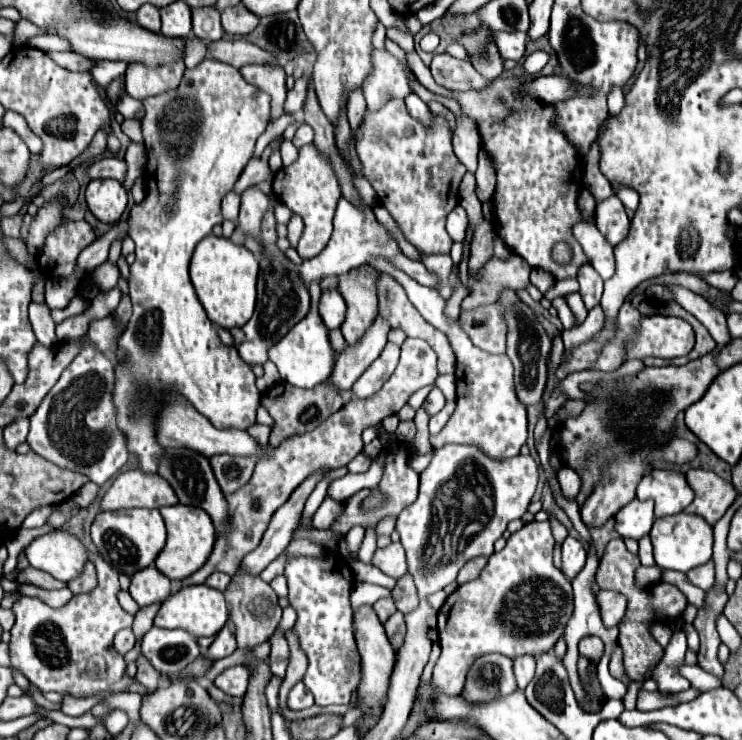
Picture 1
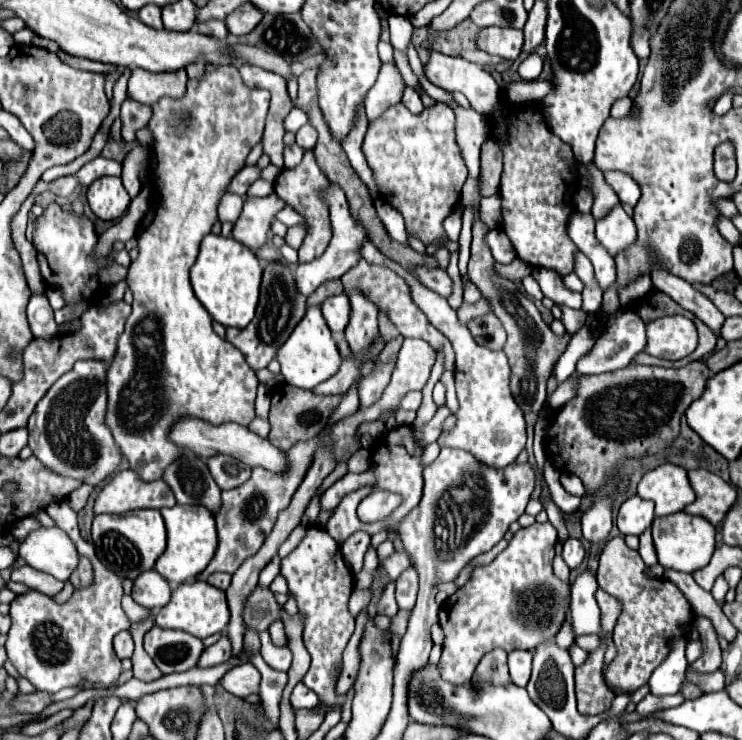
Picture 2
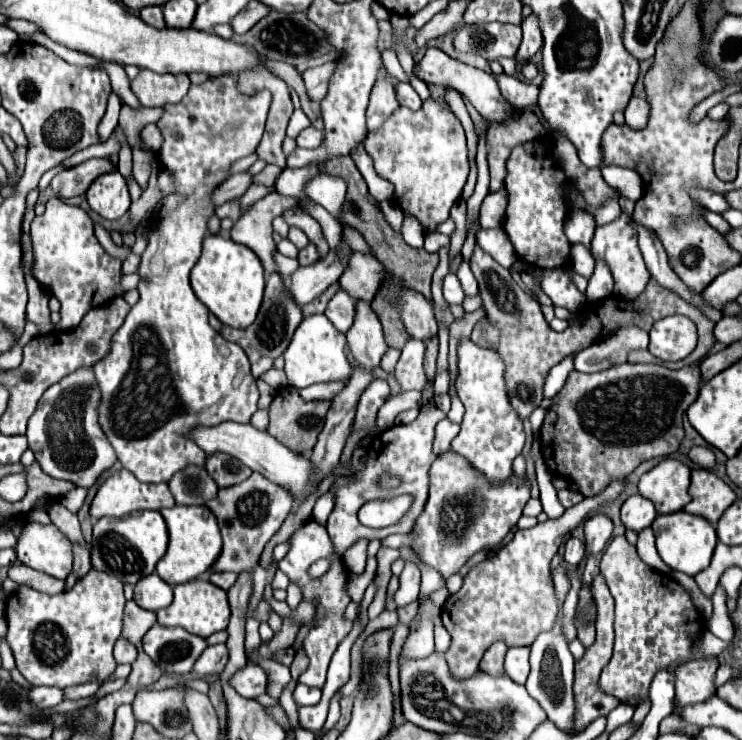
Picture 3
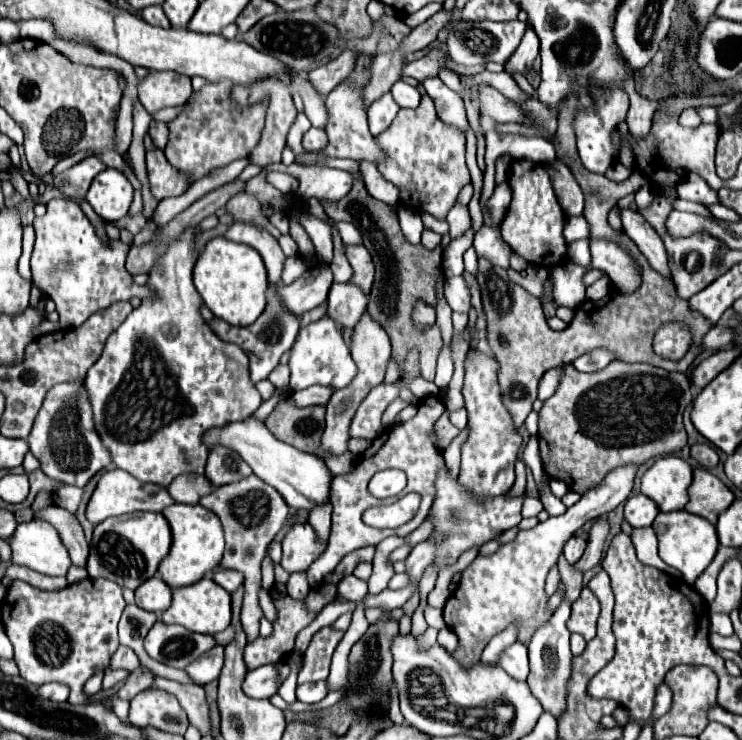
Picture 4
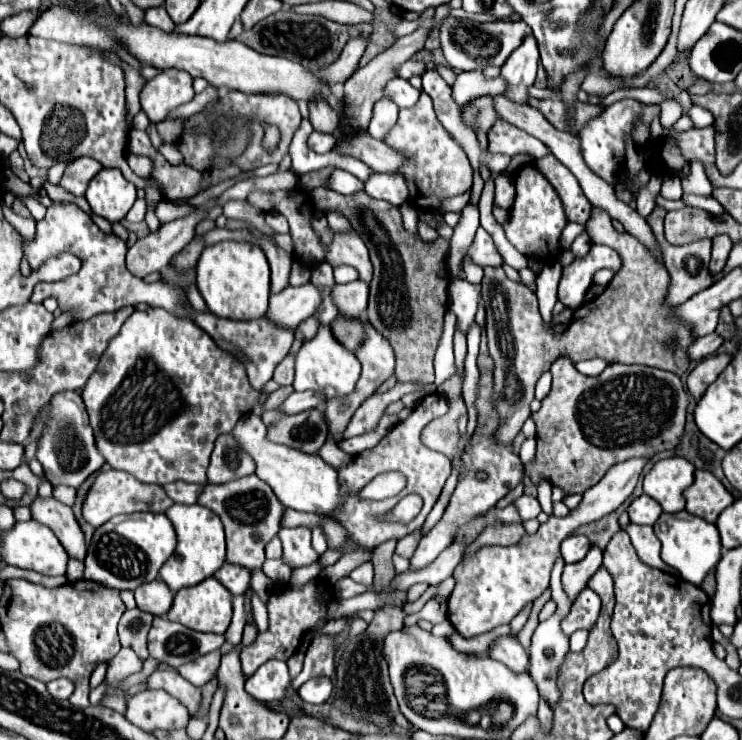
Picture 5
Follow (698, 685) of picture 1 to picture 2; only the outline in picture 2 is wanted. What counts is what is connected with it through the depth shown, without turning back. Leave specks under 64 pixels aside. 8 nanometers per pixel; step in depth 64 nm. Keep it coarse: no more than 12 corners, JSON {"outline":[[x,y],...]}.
{"outline":[[716,670],[706,676],[696,676],[704,692],[724,690],[726,674]]}

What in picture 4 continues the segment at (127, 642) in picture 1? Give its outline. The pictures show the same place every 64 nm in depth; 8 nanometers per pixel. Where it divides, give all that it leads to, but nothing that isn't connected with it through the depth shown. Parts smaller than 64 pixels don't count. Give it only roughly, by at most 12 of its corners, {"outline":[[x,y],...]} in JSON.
{"outline":[[120,646],[112,656],[108,670],[140,668],[134,650]]}

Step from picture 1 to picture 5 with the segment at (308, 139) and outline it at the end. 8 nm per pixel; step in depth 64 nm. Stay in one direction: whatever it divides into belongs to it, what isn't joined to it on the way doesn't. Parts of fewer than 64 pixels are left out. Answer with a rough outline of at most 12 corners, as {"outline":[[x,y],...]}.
{"outline":[[312,132],[308,146],[326,154],[334,148],[332,134]]}

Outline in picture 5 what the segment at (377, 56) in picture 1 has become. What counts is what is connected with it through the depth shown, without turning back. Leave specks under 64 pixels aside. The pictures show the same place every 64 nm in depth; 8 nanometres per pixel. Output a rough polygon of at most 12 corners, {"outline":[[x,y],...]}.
{"outline":[[388,98],[374,104],[370,136],[384,140],[396,126],[398,106]]}

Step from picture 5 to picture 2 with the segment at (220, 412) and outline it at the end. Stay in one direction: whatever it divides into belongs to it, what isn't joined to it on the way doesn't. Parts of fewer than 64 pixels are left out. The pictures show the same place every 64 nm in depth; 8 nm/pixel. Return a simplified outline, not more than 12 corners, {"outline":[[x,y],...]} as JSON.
{"outline":[[206,66],[152,106],[154,198],[106,426],[148,482],[258,378],[188,272],[268,90]]}

